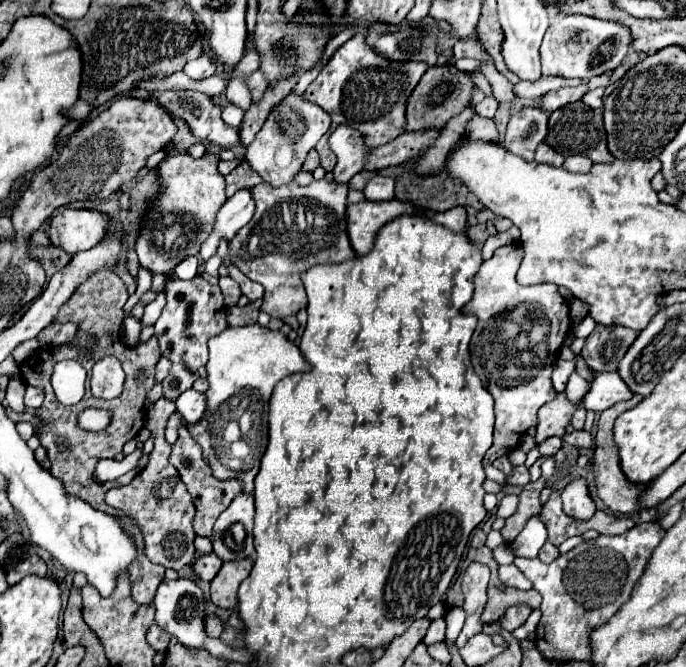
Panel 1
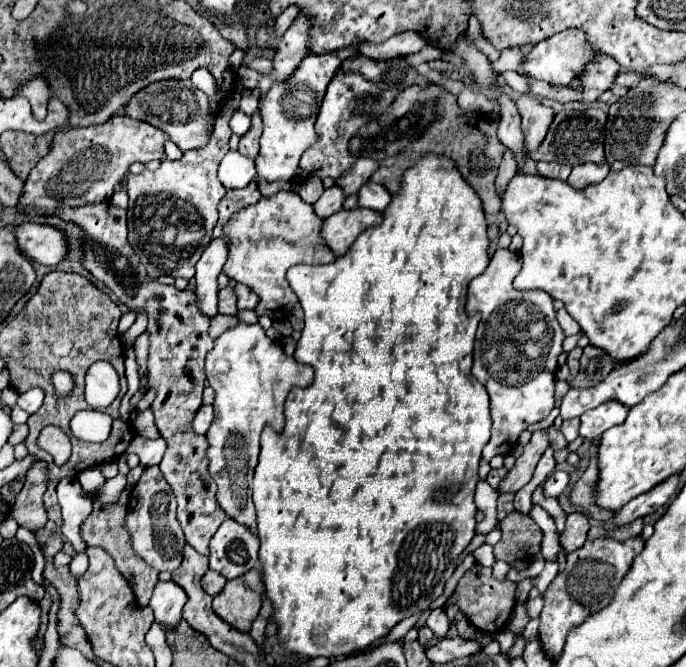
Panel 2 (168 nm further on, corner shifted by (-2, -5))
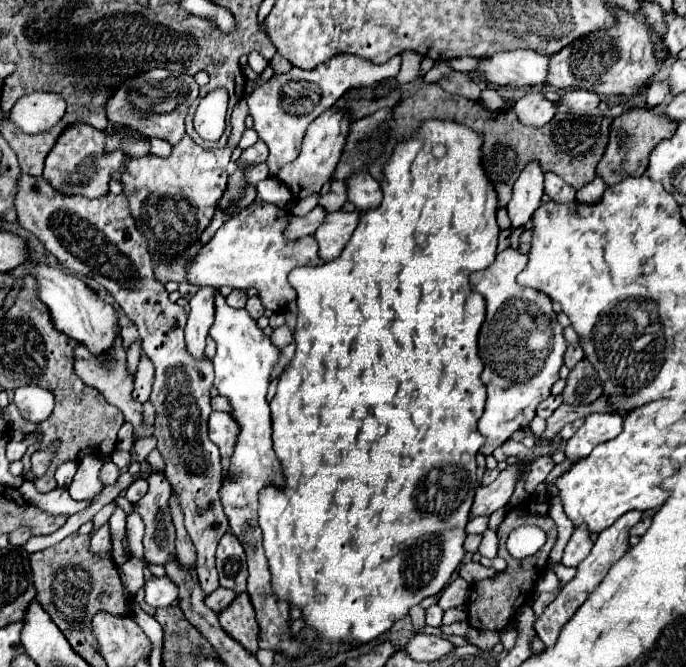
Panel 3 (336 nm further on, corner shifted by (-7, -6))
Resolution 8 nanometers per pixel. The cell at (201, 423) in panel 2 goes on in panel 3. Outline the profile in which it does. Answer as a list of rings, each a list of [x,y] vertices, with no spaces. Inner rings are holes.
[[[212,412],[208,420],[208,436],[220,448],[224,460],[232,454],[232,444],[236,442],[236,424],[228,412]]]

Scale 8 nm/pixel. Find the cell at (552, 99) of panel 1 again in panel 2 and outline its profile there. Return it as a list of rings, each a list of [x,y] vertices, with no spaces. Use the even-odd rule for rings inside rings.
[[[595,55],[595,63],[591,63],[591,67],[583,71],[583,75],[579,75],[583,87],[583,103],[595,103],[597,97],[613,85],[619,69],[619,63],[615,63],[615,59],[611,59],[609,55]]]

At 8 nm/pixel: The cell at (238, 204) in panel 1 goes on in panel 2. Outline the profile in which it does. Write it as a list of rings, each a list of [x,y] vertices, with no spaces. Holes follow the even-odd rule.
[[[213,239],[209,247],[203,251],[201,259],[197,261],[197,273],[195,273],[195,295],[199,297],[199,309],[203,309],[203,315],[215,317],[217,315],[217,277],[227,261],[227,241],[225,239]]]

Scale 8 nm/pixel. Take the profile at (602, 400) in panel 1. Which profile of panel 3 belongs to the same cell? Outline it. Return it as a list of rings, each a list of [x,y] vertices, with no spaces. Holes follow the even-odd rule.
[[[602,412],[602,414],[590,414],[584,424],[576,430],[576,434],[566,444],[566,456],[576,462],[580,458],[586,458],[594,446],[600,442],[612,440],[616,434],[622,432],[622,422],[616,412]]]

